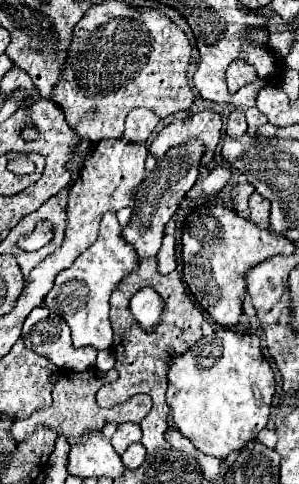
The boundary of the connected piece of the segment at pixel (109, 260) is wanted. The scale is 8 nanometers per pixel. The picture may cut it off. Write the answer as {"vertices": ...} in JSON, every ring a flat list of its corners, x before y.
{"vertices":[[107,213,101,219,101,229,99,229,97,241,87,251,83,251,71,267,63,269,55,277,55,283,45,297,45,305,53,313,59,313,65,321,69,321,71,339,73,339,75,347,91,345,99,351,111,347,113,333,111,333,111,321,109,321,109,297,111,297,113,289,121,283,121,279,127,277,129,273,133,273,135,267,139,267,139,255,135,253,135,247,123,239,117,217,113,213]]}

